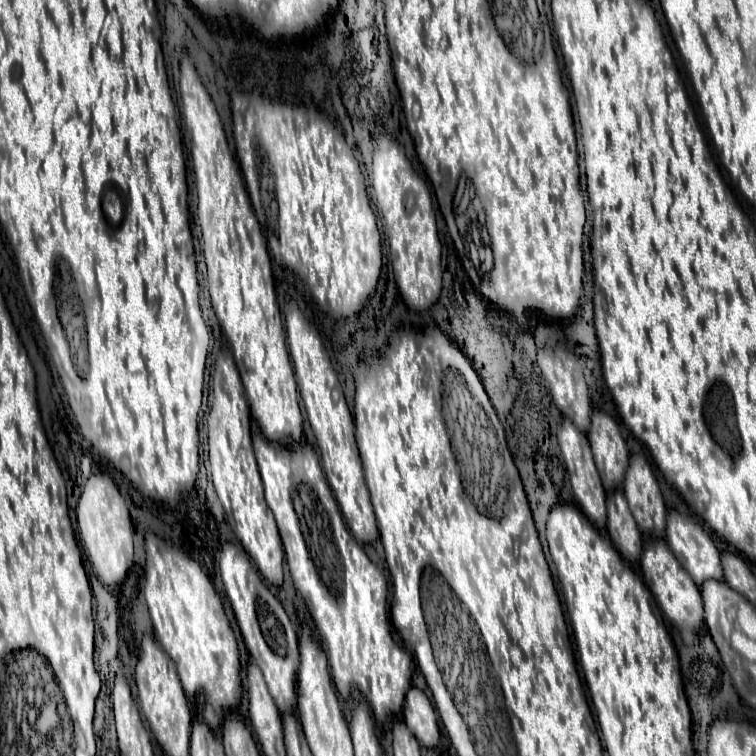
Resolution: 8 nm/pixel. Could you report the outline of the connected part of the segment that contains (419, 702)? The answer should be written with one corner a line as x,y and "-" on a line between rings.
411,687
405,697
403,717
411,733
419,739
419,743
427,747
435,747
439,739
437,729
437,715
431,699
417,687

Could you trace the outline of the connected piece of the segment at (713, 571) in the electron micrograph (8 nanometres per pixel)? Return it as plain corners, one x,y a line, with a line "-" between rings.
671,509
667,515
665,539
673,555
699,587
705,579
723,579
719,551
703,525
693,517

